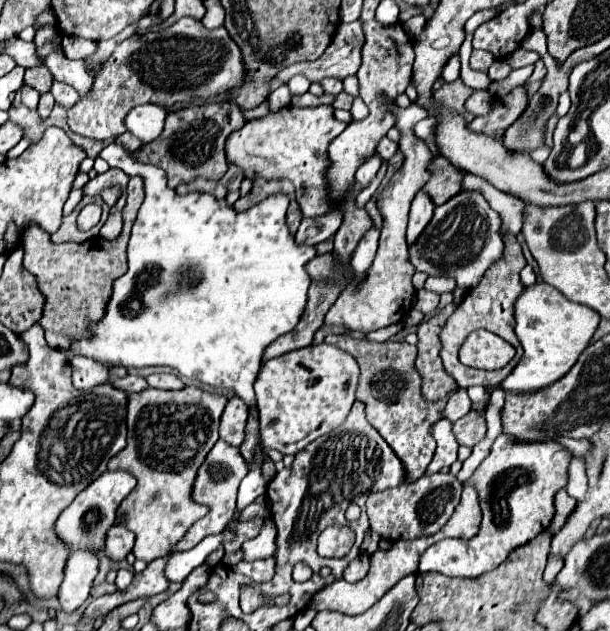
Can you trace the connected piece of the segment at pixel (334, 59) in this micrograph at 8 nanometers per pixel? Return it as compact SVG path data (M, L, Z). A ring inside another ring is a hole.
M341 23L337 29L337 35L333 37L333 43L327 47L327 51L315 59L305 61L297 65L289 65L281 69L275 79L279 83L287 83L295 75L305 75L311 83L321 83L325 77L337 77L343 79L347 75L355 75L357 67L361 65L361 43L365 41L361 23Z

